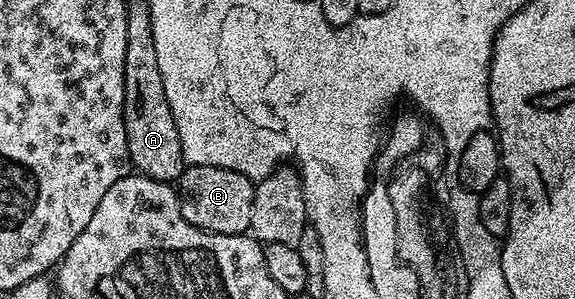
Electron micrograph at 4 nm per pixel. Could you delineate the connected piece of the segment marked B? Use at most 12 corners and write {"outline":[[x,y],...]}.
{"outline":[[187,164],[177,181],[185,222],[238,236],[255,184],[221,166]]}

